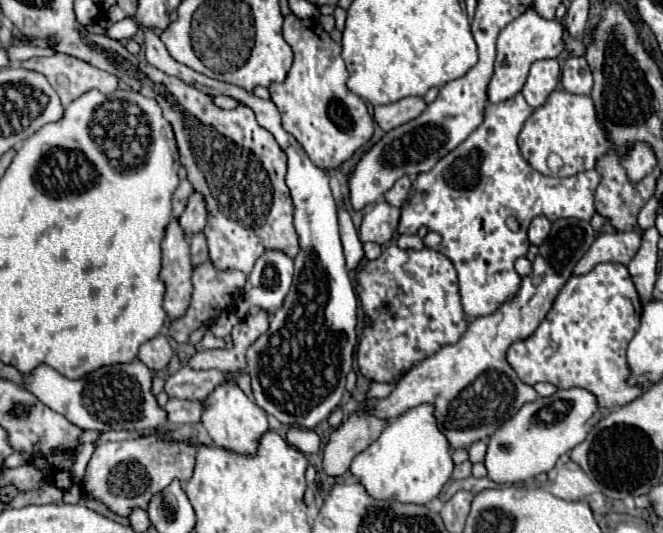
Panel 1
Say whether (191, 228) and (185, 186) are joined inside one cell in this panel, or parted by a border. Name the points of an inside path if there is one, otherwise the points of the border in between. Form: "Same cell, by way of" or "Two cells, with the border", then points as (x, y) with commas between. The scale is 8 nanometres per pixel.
Two cells, with the border (177, 219), (184, 213), (184, 210), (188, 205), (188, 200), (195, 191)

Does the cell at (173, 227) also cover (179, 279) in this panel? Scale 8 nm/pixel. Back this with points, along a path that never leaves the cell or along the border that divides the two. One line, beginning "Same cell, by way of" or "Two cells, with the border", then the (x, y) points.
Same cell, by way of (184, 273)

